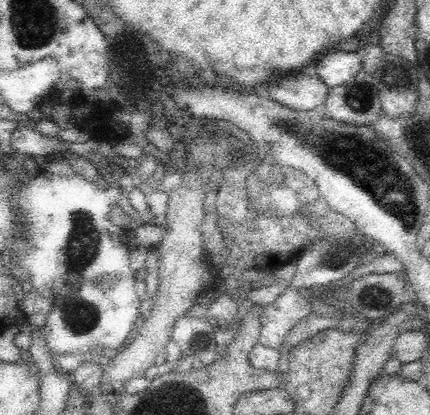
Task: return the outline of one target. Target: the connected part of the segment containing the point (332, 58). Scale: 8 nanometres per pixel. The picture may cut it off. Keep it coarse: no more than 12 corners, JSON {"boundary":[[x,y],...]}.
{"boundary":[[331,52],[315,62],[315,74],[328,86],[358,74],[355,52]]}

